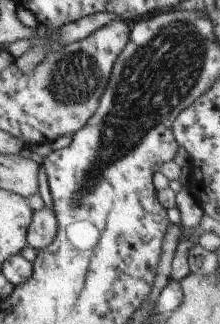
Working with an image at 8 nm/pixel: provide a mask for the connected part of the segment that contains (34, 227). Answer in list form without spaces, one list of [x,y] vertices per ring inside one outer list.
[[[43,206],[40,209],[32,210],[31,222],[27,226],[26,242],[36,251],[45,248],[56,233],[57,222],[54,211],[51,208]]]

